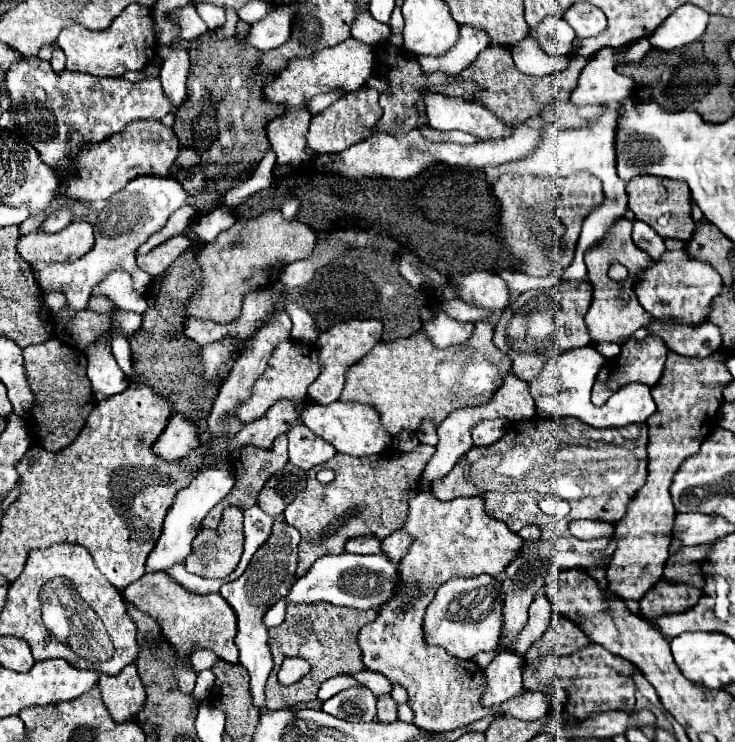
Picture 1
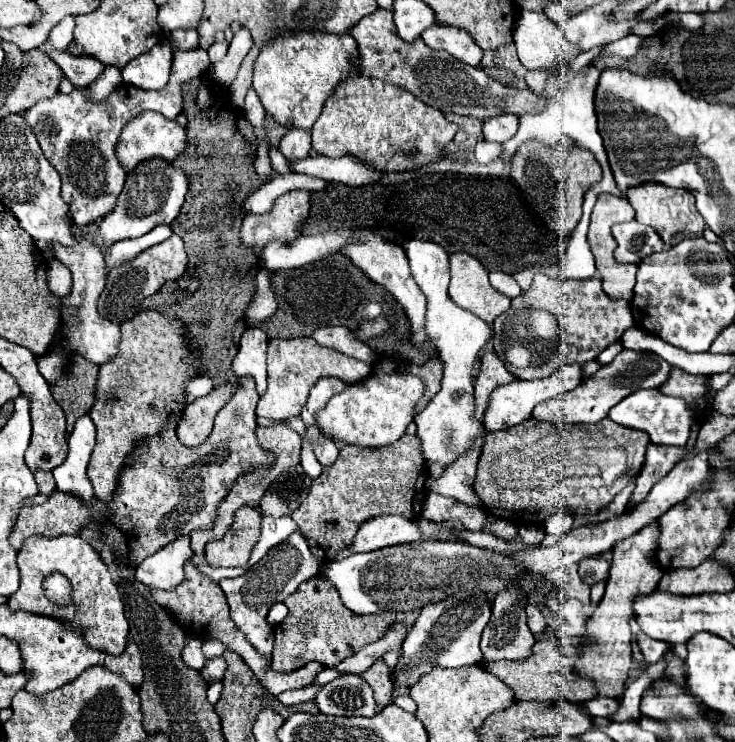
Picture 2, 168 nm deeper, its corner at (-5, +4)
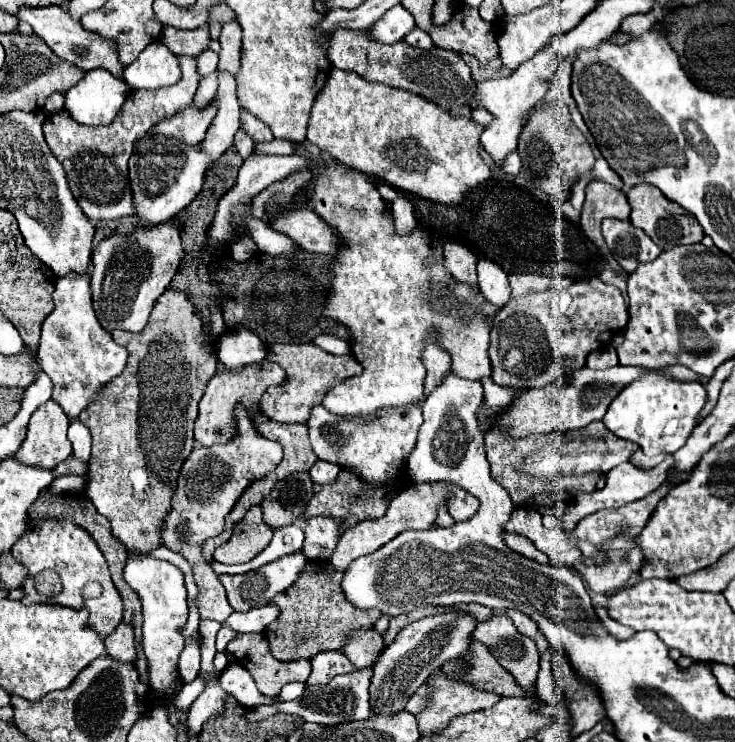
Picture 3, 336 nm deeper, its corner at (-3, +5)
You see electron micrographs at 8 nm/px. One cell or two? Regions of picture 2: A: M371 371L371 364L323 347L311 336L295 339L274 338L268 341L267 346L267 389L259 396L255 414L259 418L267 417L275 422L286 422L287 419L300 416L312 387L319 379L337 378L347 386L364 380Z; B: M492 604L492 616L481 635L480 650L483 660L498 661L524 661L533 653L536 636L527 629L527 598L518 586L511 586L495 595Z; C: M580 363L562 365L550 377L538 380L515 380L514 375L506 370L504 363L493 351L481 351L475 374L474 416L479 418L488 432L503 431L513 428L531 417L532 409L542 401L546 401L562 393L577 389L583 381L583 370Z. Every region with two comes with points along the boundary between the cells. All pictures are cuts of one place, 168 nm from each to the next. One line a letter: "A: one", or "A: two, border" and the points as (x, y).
A: one
B: one
C: two, border (514, 380), (499, 384), (489, 394), (485, 411), (482, 414), (482, 421)

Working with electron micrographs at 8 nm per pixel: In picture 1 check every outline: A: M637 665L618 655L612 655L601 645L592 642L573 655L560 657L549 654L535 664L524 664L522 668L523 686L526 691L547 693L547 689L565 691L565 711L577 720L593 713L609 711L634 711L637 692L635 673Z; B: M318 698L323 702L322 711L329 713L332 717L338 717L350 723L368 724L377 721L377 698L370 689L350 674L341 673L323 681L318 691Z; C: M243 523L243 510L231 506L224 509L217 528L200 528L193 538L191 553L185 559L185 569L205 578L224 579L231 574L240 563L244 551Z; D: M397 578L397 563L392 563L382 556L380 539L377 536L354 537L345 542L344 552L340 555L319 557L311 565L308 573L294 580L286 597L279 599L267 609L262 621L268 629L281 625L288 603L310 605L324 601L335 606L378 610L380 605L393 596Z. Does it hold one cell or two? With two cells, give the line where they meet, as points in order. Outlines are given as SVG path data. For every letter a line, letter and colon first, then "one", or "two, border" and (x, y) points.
A: one
B: two, border (363, 686), (337, 692), (323, 702)
C: one
D: two, border (344, 552), (362, 554), (380, 554)

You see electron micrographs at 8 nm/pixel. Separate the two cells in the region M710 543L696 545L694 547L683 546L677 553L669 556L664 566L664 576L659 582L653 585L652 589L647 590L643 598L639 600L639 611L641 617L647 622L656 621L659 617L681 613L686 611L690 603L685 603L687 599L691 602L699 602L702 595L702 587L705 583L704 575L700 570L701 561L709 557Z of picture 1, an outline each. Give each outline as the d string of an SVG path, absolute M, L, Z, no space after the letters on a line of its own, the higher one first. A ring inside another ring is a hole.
M710 543L694 547L683 546L669 556L664 566L664 580L673 584L683 584L702 589L705 579L700 570L701 561L709 557Z
M662 578L639 600L639 611L643 619L653 622L659 617L686 611L690 603L685 601L693 599L691 602L699 602L701 595L702 589L673 584Z

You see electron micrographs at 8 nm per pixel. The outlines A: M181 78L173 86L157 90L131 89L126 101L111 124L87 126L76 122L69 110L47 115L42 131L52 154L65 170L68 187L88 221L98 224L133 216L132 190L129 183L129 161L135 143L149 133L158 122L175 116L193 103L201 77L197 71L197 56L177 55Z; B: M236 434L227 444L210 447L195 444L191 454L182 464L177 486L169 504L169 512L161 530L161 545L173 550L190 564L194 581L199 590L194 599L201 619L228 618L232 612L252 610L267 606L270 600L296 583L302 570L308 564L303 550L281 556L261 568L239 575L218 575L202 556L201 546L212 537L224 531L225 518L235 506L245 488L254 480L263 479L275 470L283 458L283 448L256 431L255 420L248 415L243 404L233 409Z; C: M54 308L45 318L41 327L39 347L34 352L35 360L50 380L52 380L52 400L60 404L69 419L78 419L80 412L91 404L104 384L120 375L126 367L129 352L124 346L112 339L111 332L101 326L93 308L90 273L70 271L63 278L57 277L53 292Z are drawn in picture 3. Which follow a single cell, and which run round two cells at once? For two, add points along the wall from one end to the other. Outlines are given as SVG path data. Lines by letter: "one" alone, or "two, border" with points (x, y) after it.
A: one
B: two, border (219, 575), (218, 579), (223, 585), (226, 599), (235, 610)
C: one

